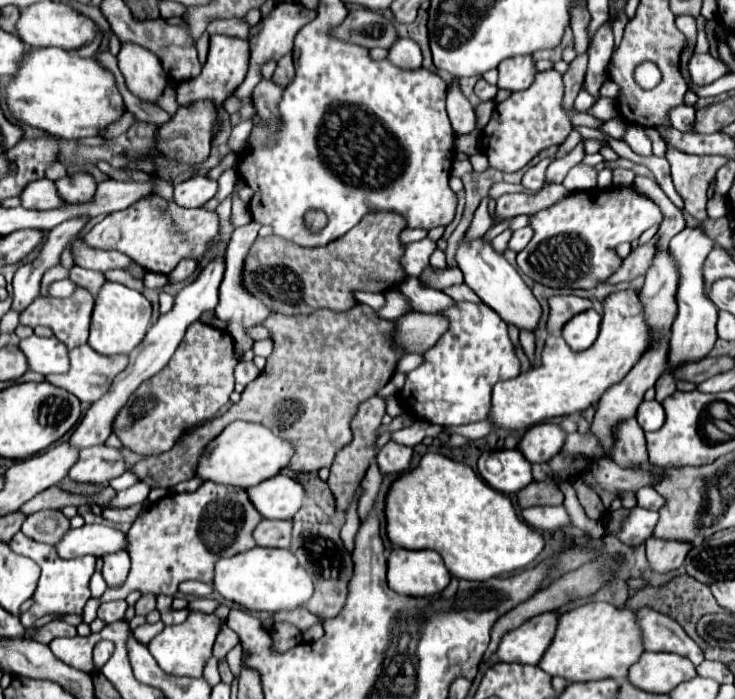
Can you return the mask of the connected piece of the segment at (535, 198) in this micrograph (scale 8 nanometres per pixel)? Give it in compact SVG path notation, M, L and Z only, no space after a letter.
M562 184L544 186L535 195L527 195L524 193L504 194L504 196L500 196L496 200L496 212L494 212L492 224L498 224L498 222L502 222L506 218L514 218L518 214L536 214L536 212L552 206L554 202L562 200L568 194L570 192Z

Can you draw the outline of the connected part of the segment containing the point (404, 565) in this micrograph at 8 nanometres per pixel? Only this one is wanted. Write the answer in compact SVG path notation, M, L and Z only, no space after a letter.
M394 548L388 556L388 586L406 596L430 596L442 592L450 572L438 552Z

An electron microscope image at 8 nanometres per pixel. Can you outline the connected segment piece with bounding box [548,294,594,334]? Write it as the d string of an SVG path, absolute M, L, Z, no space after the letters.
M568 294L568 296L552 296L548 298L550 304L550 318L548 318L548 332L550 334L558 334L562 330L562 326L566 324L566 320L570 320L572 316L590 310L594 304L592 300Z

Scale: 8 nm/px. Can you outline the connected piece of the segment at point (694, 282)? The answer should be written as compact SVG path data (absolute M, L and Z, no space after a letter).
M684 228L670 240L670 250L678 262L680 272L680 286L678 286L678 314L672 324L672 336L670 336L670 348L668 348L668 368L666 372L672 372L672 368L682 366L682 362L698 362L700 358L706 358L710 350L714 348L714 342L718 338L716 334L716 318L718 308L706 298L704 294L704 278L702 278L702 264L706 256L712 252L714 242L702 232L702 228Z

